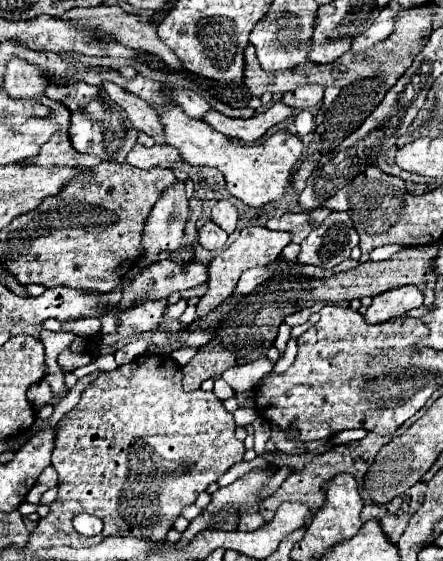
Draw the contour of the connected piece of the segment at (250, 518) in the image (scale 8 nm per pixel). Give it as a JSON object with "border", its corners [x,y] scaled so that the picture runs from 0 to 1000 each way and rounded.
{"border":[[[555,914],[542,922],[542,932],[537,932],[537,943],[542,947],[569,947],[569,943],[582,943],[587,936],[596,936],[600,925],[587,918],[587,914]]]}

